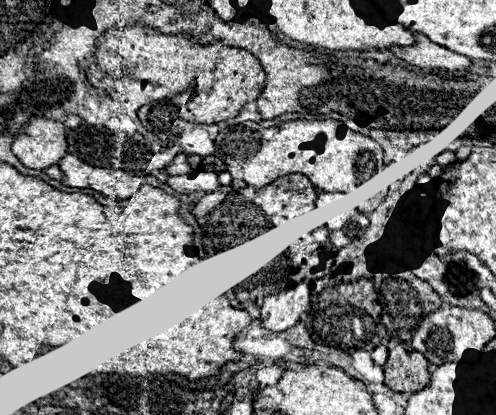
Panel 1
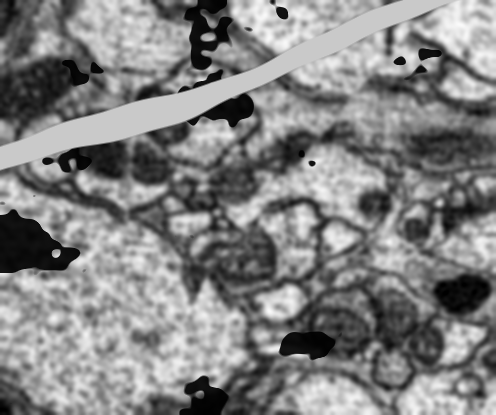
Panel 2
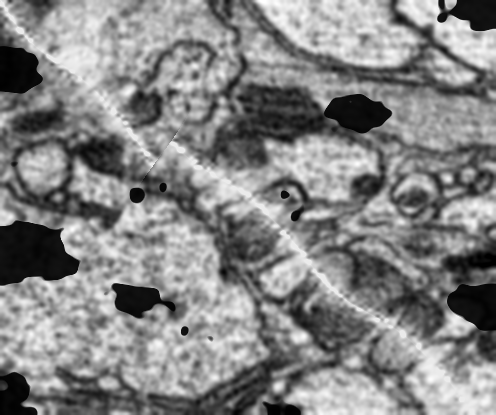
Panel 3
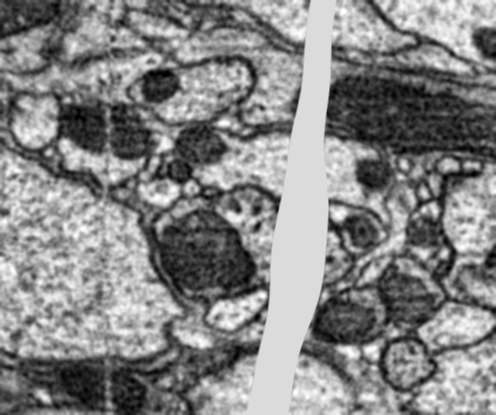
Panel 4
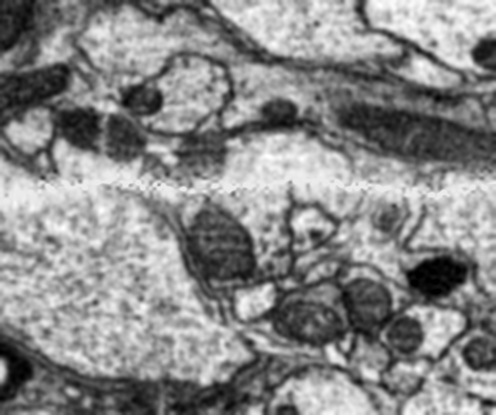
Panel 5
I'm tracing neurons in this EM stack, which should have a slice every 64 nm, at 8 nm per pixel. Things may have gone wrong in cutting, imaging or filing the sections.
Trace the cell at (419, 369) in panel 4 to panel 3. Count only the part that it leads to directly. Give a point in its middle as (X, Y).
(394, 353)

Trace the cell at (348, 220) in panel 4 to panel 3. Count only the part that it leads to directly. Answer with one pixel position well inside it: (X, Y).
(318, 213)

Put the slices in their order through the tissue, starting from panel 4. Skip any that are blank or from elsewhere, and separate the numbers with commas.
4, 1, 5, 2, 3

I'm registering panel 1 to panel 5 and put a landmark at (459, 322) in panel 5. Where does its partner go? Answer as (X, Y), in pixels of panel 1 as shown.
(490, 327)

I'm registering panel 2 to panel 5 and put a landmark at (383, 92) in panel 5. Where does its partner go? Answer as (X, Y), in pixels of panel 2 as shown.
(419, 101)

